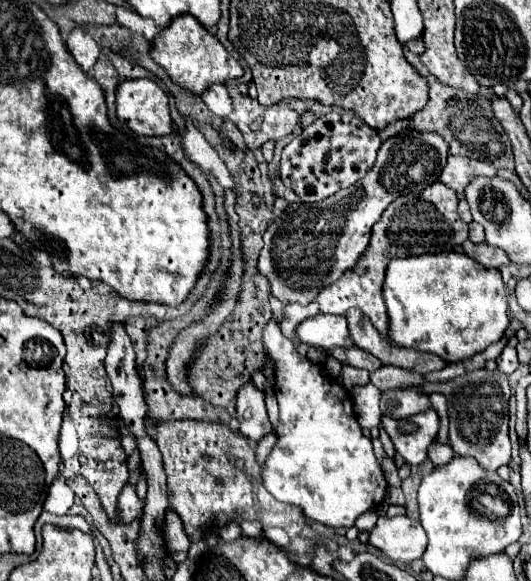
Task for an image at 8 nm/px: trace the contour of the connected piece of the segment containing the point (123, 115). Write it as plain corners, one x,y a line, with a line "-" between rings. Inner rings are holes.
147,78
125,80
117,88
117,118
139,136
173,132
167,94

